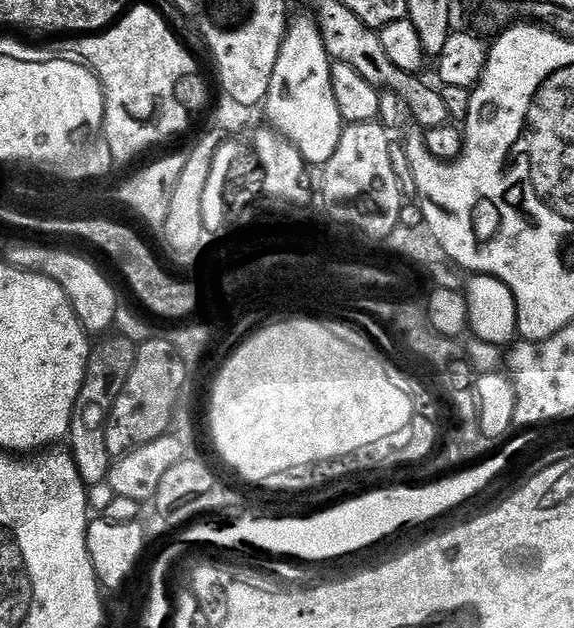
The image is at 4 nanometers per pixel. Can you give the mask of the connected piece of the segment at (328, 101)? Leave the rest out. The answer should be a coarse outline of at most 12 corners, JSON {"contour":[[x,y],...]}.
{"contour":[[312,17],[288,27],[269,85],[272,129],[310,167],[345,121]]}

